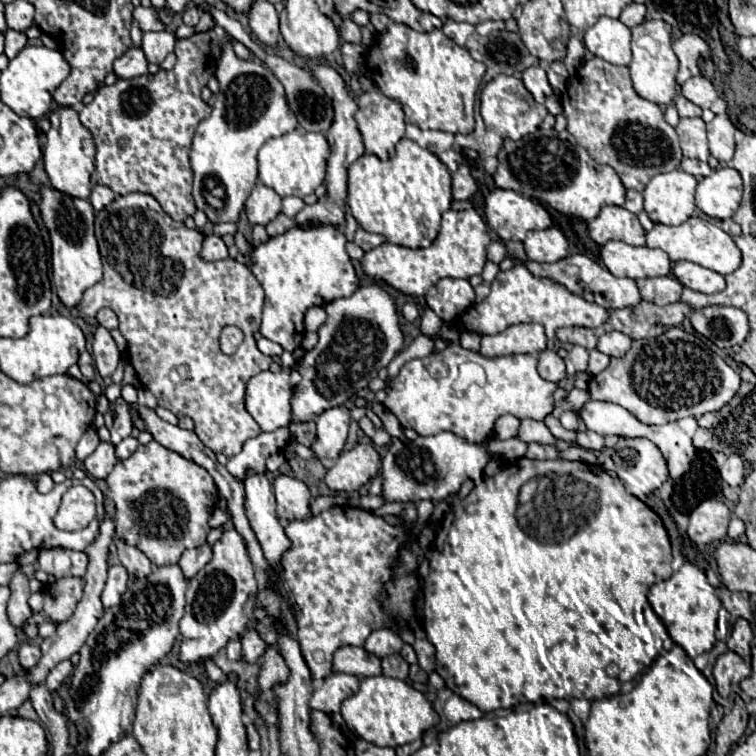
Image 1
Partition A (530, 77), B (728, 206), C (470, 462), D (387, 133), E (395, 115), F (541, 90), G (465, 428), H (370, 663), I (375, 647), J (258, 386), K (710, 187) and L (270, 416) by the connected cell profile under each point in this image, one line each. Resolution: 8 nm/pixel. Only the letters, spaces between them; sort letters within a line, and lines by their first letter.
A F
B K
C
D E
G
H
I
J L

